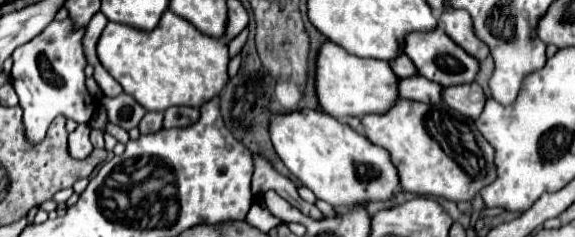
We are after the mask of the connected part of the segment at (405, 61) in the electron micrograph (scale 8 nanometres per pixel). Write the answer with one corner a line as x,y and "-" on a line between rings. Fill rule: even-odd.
399,54
395,58
395,62
391,60
389,62
393,72
399,76
399,78
409,78
409,76
417,76
417,66
413,66
413,62
409,62
409,58
405,58
405,54

